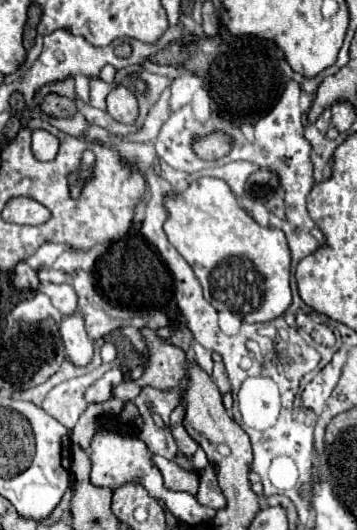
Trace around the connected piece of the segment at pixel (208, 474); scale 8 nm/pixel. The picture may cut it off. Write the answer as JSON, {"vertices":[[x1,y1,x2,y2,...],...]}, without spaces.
{"vertices":[[207,466,205,470,201,470,201,486,199,486,199,492,197,492,197,500,199,500,199,504,209,506,213,510,221,510,227,504,225,496,221,494,221,490,217,486,213,466]]}

